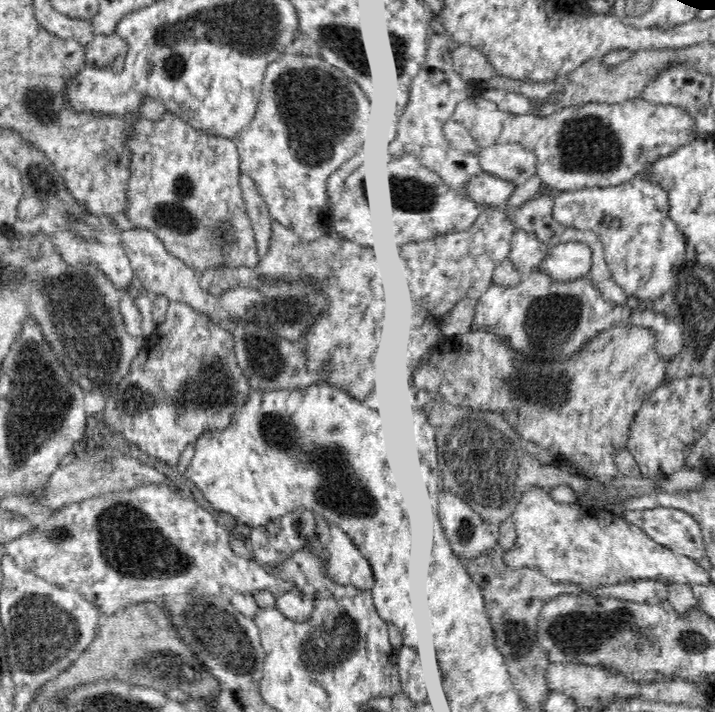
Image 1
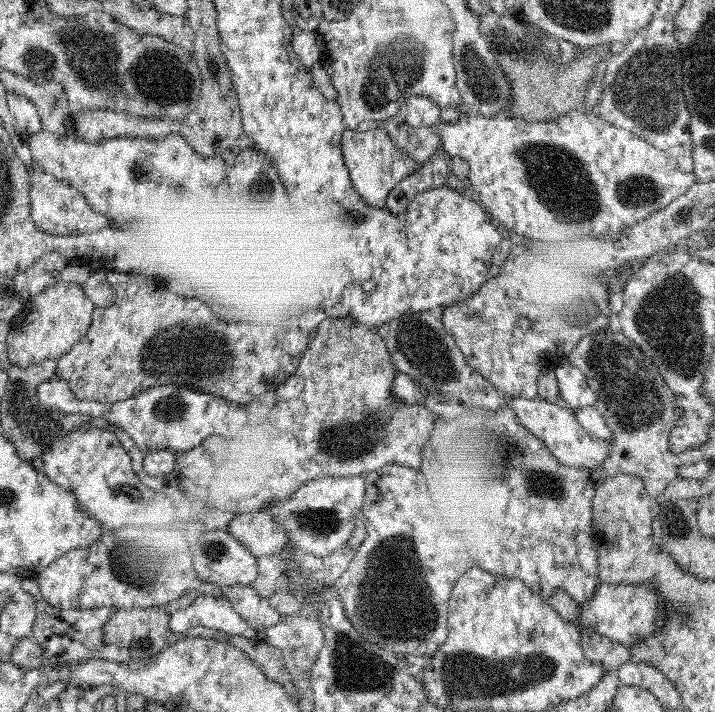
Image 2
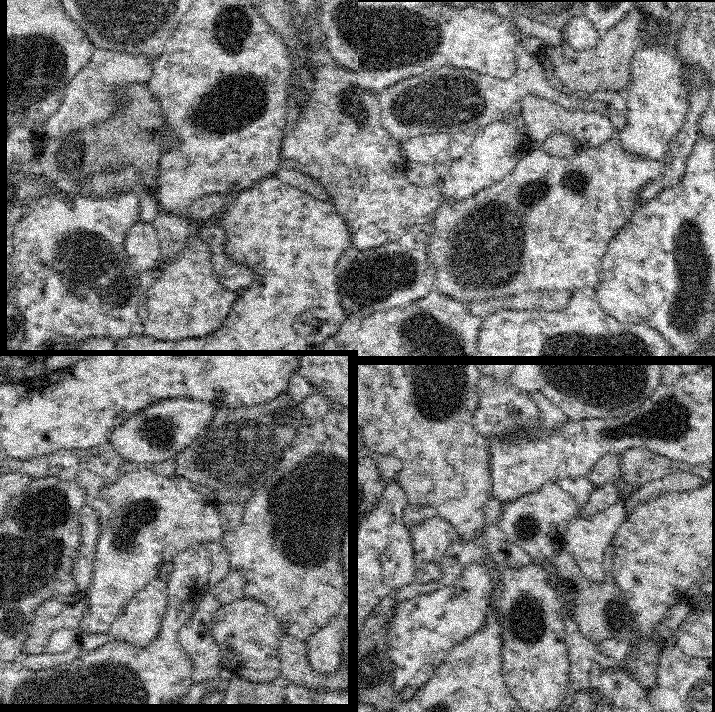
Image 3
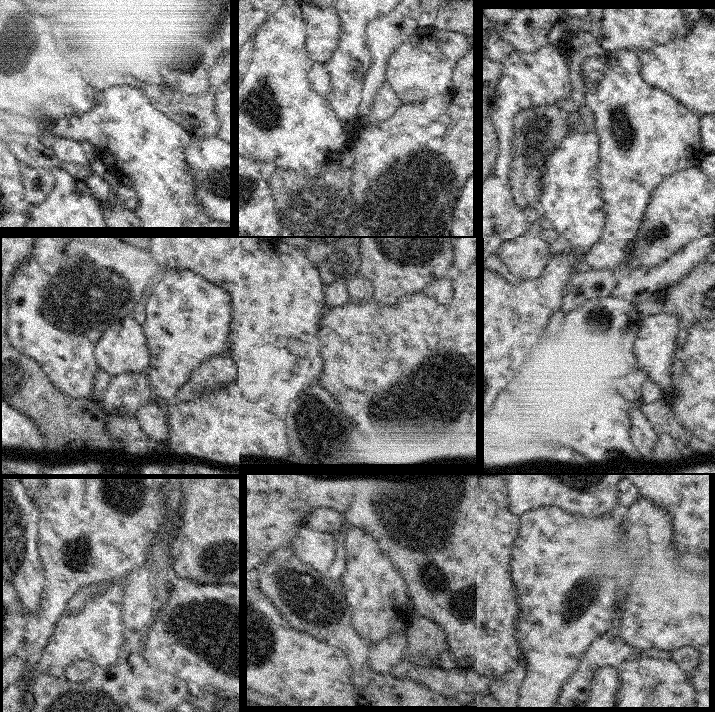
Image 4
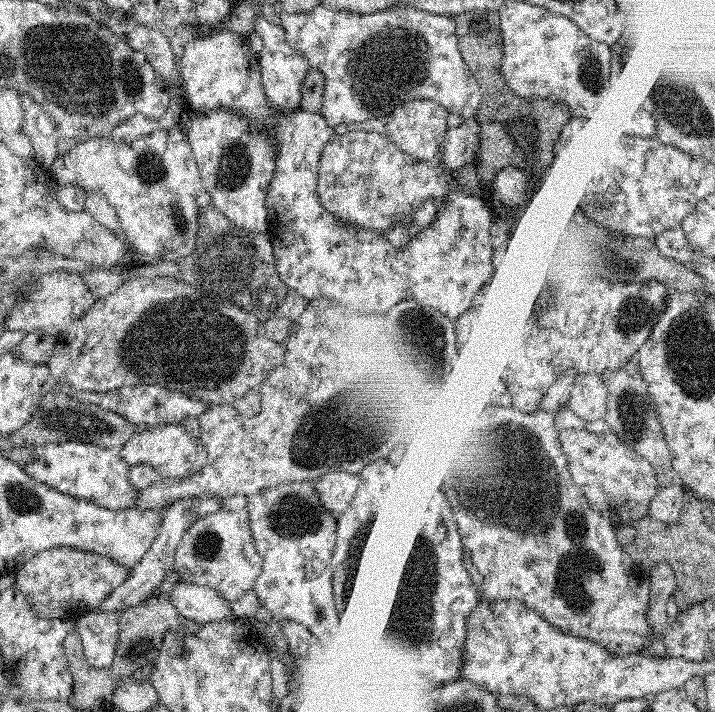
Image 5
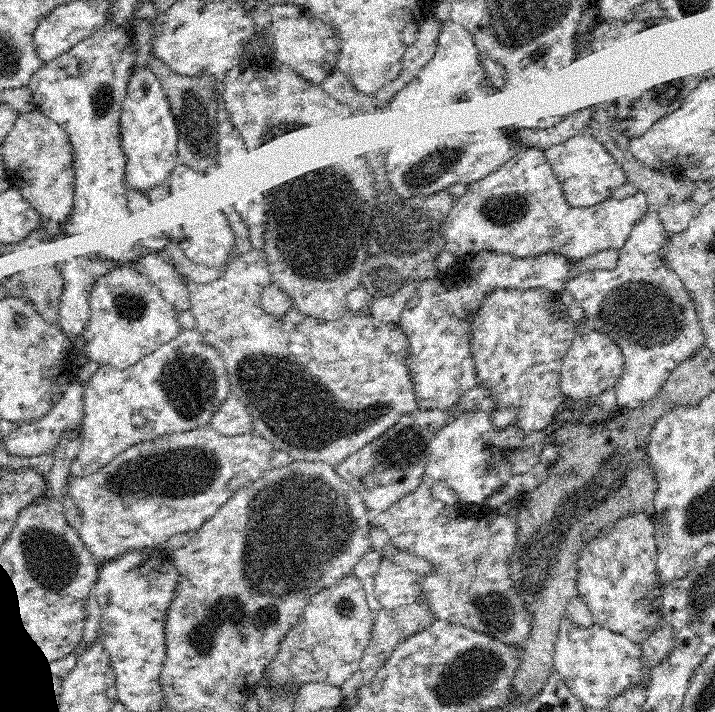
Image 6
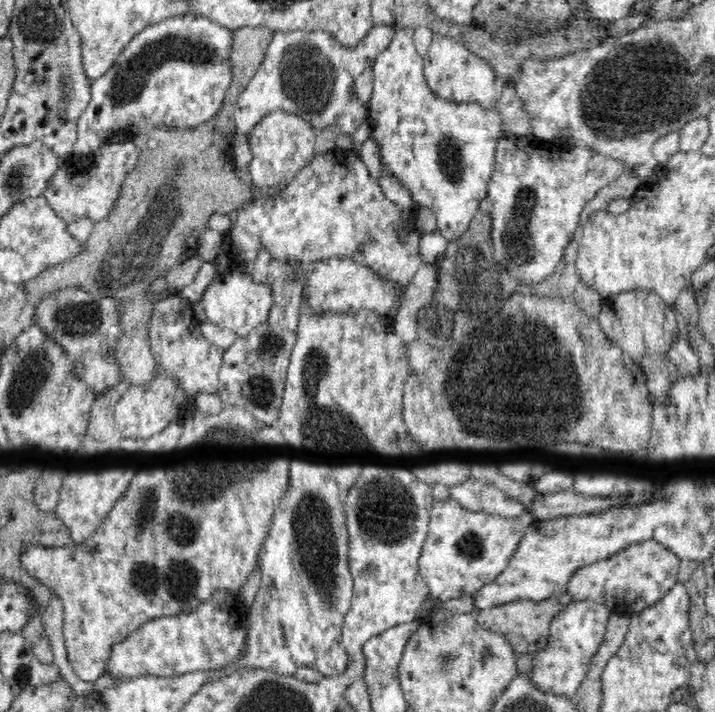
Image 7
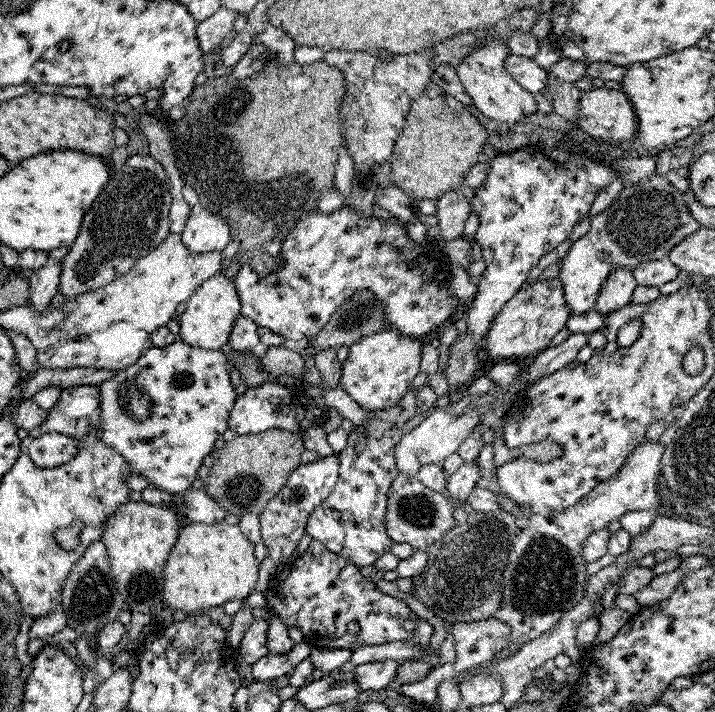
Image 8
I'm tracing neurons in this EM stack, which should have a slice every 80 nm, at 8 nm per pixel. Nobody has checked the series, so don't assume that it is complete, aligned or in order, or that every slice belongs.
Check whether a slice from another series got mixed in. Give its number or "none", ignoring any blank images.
8

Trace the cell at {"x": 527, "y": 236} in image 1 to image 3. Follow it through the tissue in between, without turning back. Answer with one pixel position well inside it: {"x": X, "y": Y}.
{"x": 431, "y": 539}

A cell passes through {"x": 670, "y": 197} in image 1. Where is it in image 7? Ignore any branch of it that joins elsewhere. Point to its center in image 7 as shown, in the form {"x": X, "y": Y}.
{"x": 691, "y": 520}

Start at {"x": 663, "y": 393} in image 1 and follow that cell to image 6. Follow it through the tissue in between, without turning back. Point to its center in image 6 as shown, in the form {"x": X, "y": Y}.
{"x": 300, "y": 41}

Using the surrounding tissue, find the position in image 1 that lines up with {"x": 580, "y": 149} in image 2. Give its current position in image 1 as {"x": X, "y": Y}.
{"x": 109, "y": 570}

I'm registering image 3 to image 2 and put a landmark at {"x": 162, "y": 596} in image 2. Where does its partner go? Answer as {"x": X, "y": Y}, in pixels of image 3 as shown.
{"x": 566, "y": 588}

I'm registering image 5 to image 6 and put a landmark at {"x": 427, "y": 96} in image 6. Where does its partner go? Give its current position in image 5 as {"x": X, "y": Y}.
{"x": 136, "y": 202}

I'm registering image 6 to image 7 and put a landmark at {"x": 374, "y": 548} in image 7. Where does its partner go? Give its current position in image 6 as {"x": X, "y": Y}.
{"x": 160, "y": 410}

